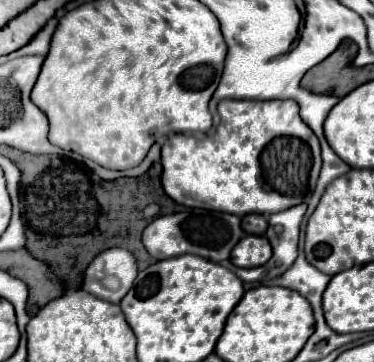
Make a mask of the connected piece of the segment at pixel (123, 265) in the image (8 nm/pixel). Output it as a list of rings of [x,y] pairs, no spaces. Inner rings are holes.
[[[106,249],[88,265],[82,289],[98,299],[120,303],[122,297],[130,291],[136,275],[136,259],[128,249]]]

